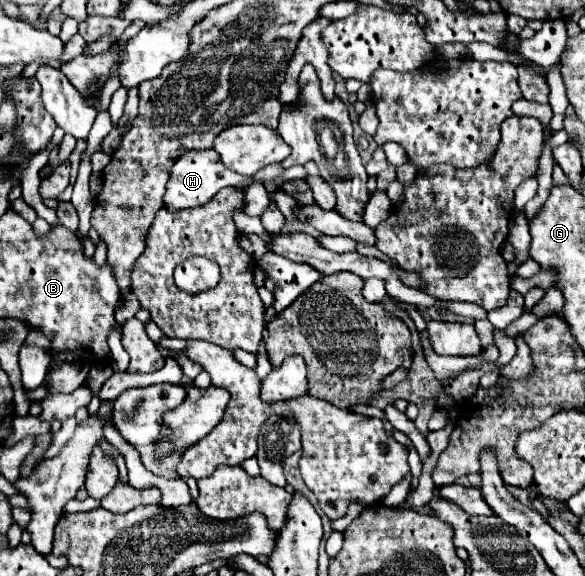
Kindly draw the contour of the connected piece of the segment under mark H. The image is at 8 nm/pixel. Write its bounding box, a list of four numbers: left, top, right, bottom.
[163,148,284,210]

